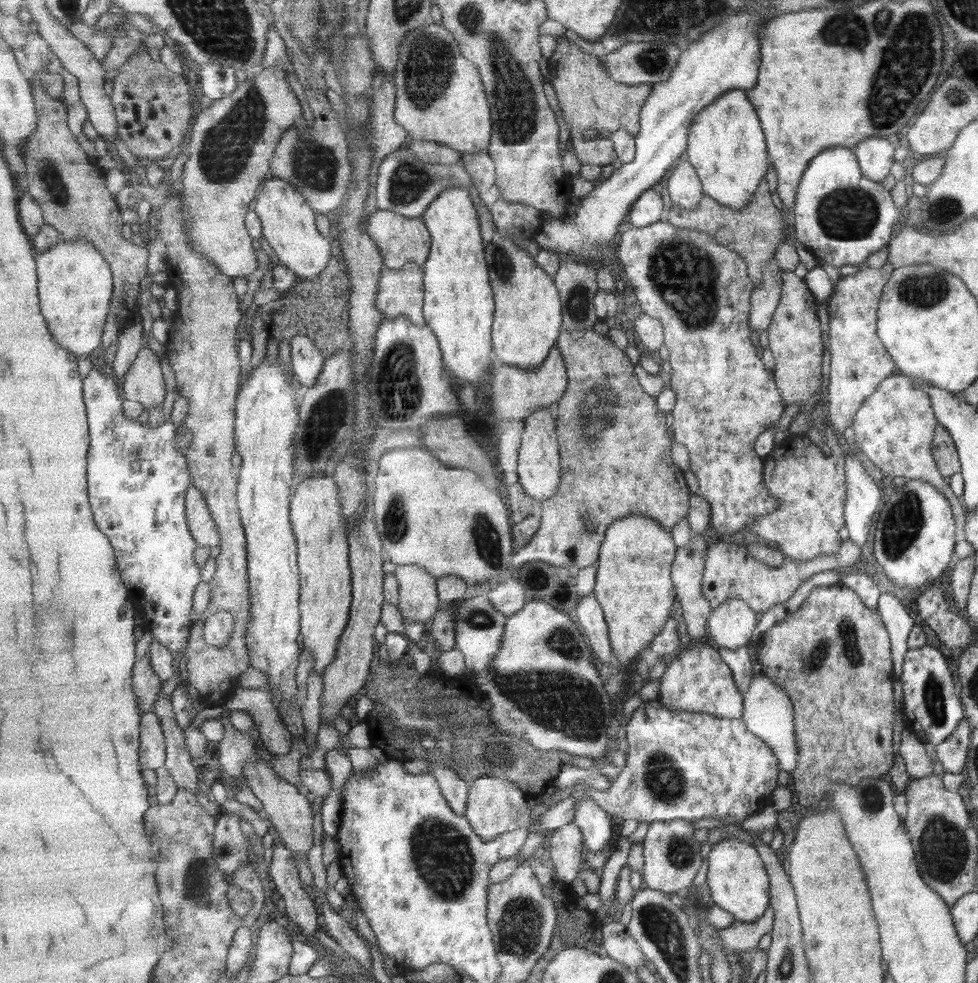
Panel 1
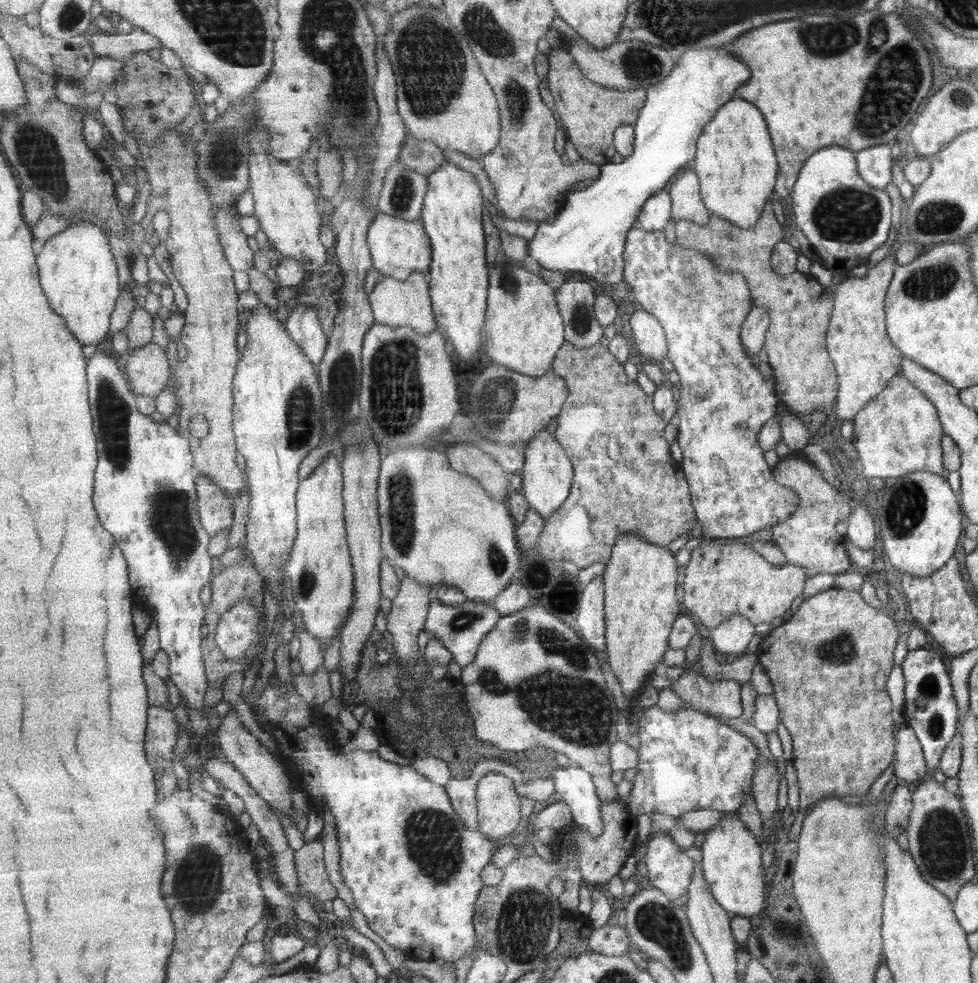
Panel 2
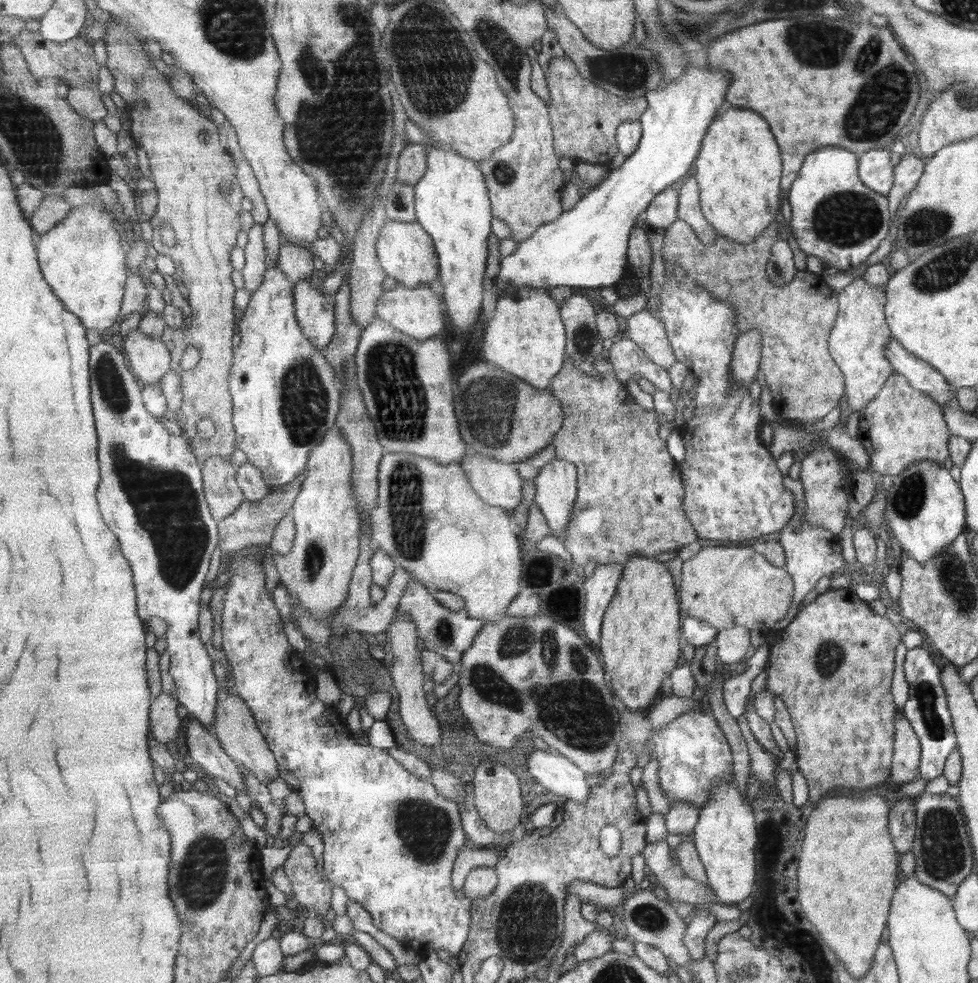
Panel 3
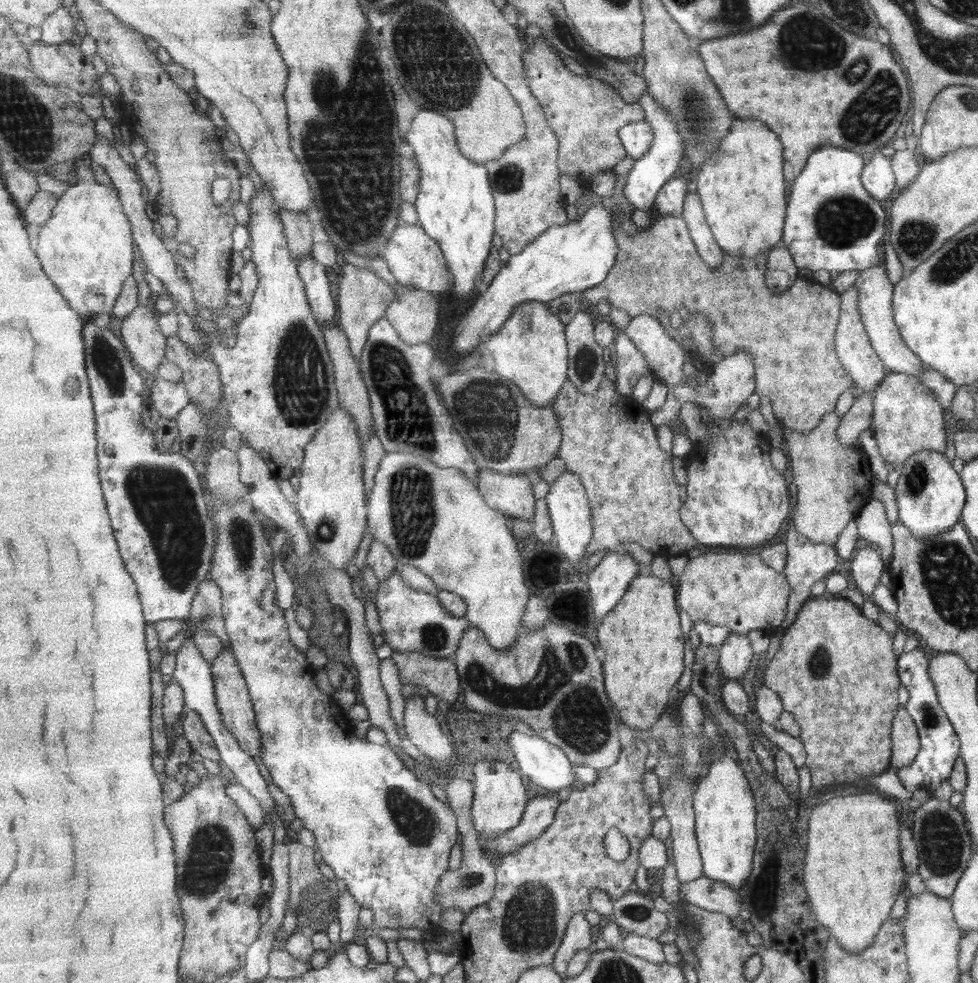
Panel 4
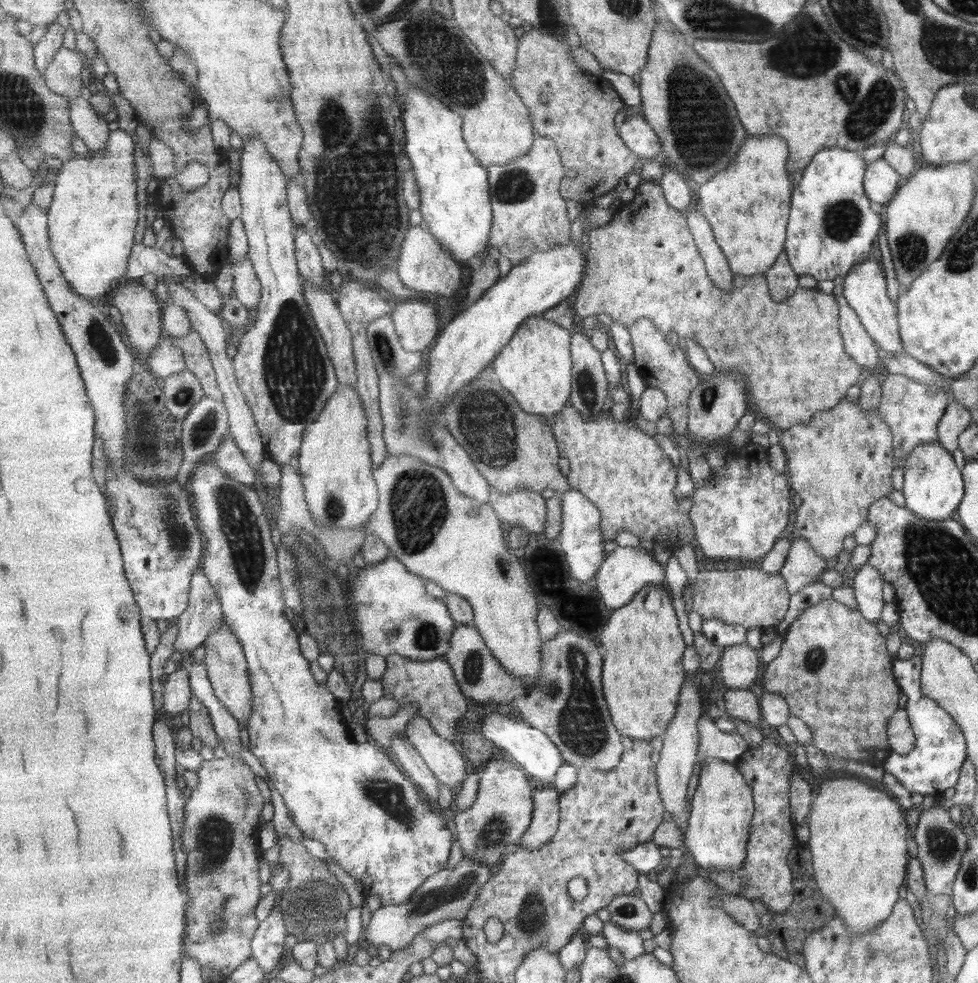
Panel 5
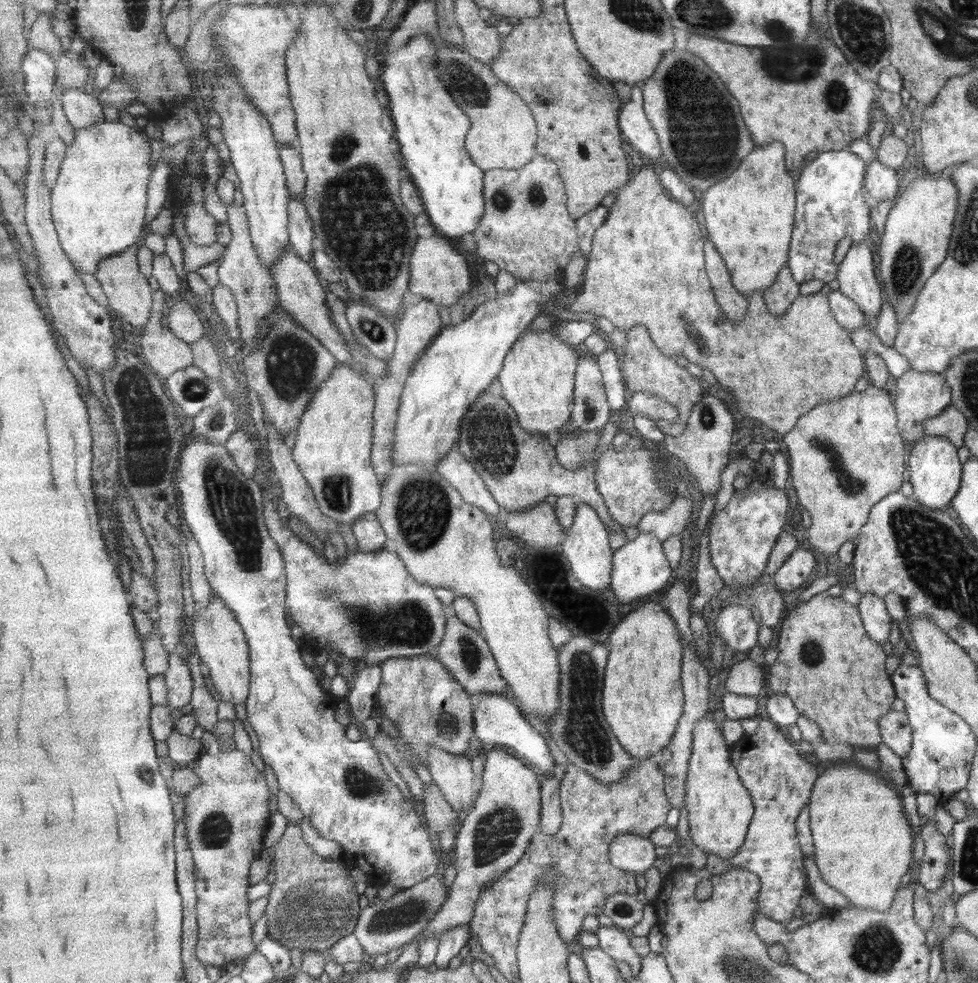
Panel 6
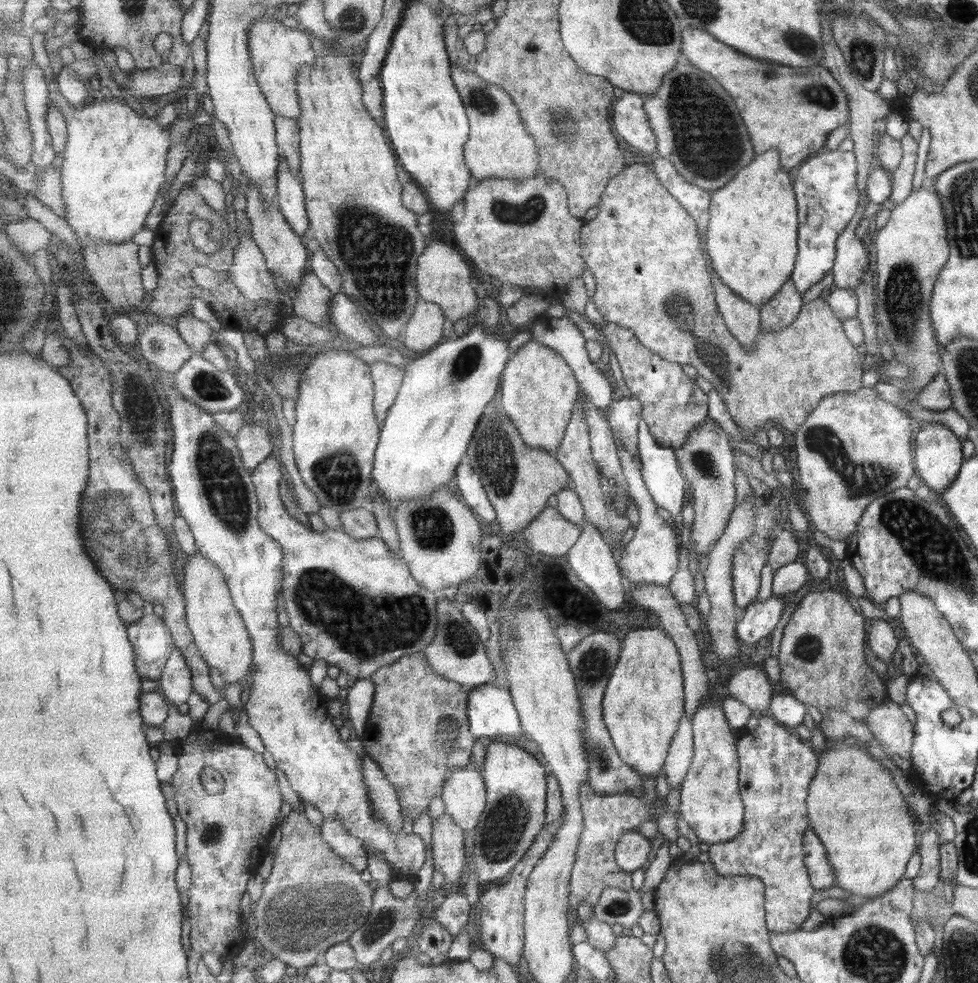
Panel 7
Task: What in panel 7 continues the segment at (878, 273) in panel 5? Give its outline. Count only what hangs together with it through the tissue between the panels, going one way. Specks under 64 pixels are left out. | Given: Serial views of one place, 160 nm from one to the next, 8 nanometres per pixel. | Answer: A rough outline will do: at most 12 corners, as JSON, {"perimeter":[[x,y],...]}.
{"perimeter":[[856,214],[835,242],[831,274],[854,289],[868,266]]}

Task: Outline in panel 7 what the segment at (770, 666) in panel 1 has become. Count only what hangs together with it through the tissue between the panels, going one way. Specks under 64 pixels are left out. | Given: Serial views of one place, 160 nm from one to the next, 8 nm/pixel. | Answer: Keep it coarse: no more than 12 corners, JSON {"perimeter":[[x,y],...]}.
{"perimeter":[[803,594],[783,627],[779,686],[821,718],[867,726],[888,699],[864,616]]}

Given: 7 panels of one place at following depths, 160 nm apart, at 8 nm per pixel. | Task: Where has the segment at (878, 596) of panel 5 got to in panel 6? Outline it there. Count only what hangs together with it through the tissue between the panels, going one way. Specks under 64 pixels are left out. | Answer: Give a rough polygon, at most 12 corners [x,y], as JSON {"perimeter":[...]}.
{"perimeter":[[861,594],[857,608],[866,636],[882,645],[891,621],[884,600]]}

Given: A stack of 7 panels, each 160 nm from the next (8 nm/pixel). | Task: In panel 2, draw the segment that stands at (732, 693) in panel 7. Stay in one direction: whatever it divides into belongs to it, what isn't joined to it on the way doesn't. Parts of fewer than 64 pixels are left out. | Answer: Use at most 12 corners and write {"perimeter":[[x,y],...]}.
{"perimeter":[[733,614],[705,634],[719,658],[745,653],[756,639],[744,615]]}

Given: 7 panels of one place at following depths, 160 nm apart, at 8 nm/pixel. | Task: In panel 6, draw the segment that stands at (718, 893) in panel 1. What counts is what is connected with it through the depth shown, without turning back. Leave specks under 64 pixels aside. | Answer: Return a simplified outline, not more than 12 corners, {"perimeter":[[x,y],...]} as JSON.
{"perimeter":[[699,720],[686,782],[688,836],[739,850],[754,808],[715,722]]}

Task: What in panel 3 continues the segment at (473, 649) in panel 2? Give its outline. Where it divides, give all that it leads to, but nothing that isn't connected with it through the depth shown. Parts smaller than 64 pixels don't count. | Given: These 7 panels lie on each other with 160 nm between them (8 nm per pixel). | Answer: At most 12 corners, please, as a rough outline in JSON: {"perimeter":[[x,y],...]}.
{"perimeter":[[415,578],[397,609],[425,649],[462,661],[488,623],[451,610]]}

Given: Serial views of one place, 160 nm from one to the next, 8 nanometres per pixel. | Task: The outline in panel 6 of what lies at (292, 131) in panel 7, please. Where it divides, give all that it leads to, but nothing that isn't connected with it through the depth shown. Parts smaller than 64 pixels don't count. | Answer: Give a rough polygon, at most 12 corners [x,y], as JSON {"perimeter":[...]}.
{"perimeter":[[278,142],[291,197],[304,200],[307,176],[298,146]]}

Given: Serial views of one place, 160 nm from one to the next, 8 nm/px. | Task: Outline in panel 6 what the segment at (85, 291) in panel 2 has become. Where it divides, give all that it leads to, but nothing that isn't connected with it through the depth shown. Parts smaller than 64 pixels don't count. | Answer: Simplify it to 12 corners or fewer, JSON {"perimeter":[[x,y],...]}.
{"perimeter":[[143,128],[76,129],[52,216],[81,273],[146,224]]}

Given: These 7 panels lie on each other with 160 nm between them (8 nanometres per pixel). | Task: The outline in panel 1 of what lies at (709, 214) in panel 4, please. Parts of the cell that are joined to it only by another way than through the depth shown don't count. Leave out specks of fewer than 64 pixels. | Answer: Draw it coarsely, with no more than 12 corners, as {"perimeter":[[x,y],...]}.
{"perimeter":[[743,90],[692,118],[703,196],[748,206],[768,160]]}

